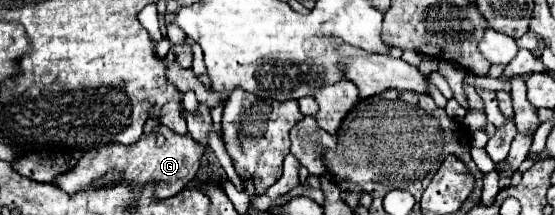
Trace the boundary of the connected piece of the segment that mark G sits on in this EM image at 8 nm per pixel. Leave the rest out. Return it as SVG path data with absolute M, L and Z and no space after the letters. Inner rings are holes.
M156 126L150 134L144 134L138 142L134 142L130 146L110 144L110 146L102 146L98 150L86 152L70 174L62 174L62 178L56 182L56 186L64 188L64 192L68 192L68 194L76 194L78 190L90 190L92 182L98 180L100 176L108 174L110 170L122 170L126 178L120 184L144 186L146 182L154 182L156 198L170 198L170 196L178 194L196 176L196 172L200 168L202 154L204 154L204 144L192 140L190 134L180 136L166 126ZM156 134L162 134L166 138L166 142L162 146L156 144Z

